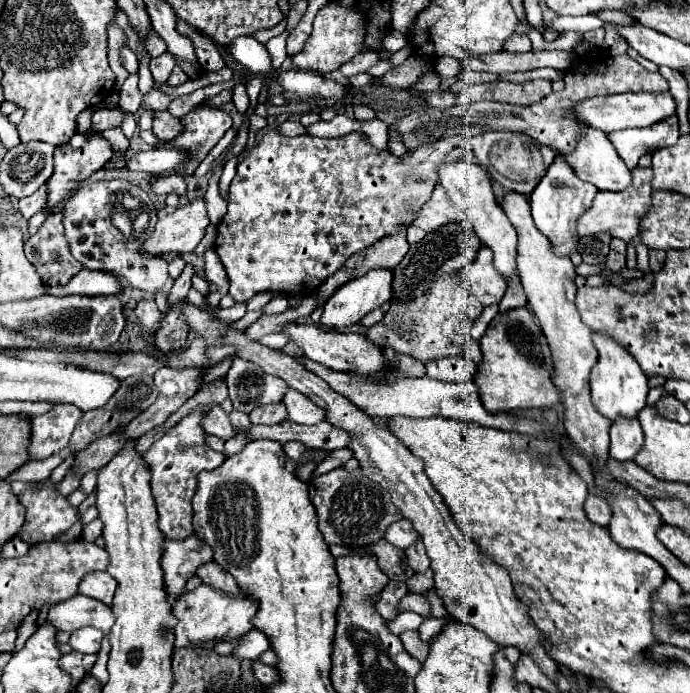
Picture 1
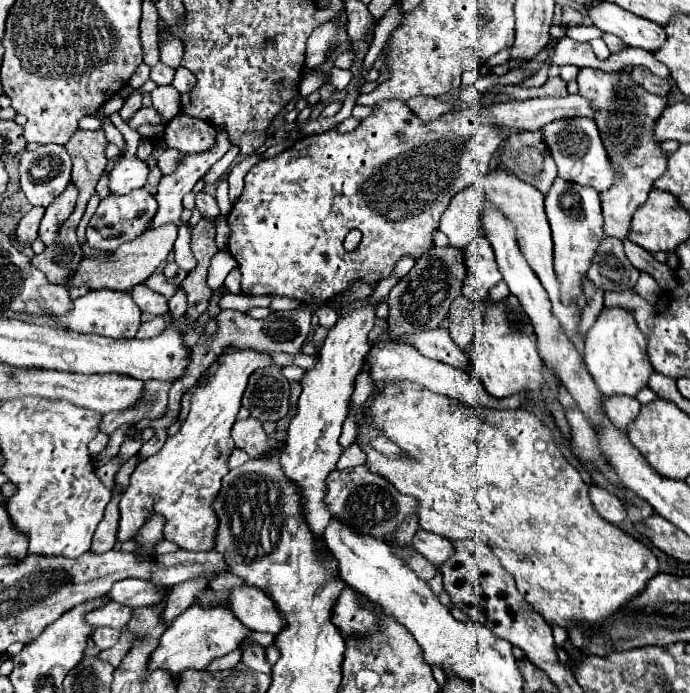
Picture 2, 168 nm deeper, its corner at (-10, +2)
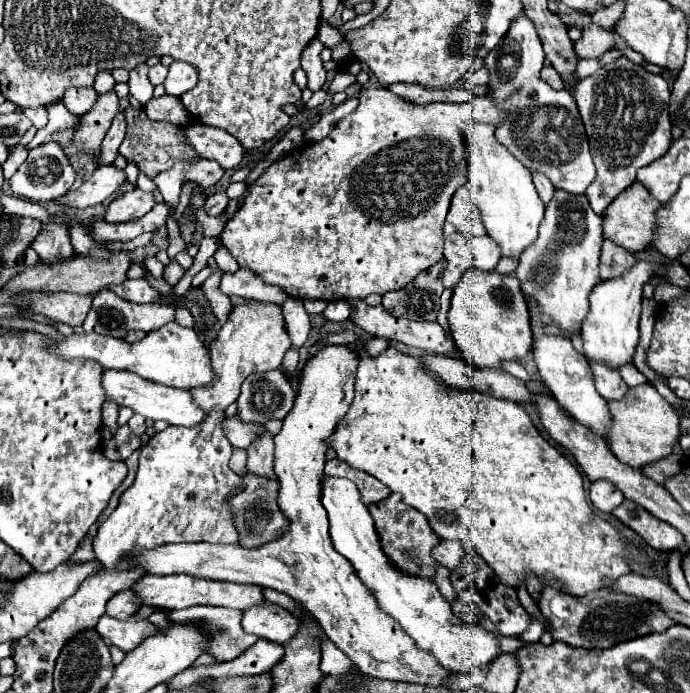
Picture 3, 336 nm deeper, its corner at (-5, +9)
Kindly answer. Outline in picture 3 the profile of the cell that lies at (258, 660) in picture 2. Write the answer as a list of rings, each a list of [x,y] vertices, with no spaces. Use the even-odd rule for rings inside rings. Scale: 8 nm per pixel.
[[[193,606],[185,610],[169,612],[171,622],[197,620],[205,630],[211,632],[213,640],[209,642],[209,652],[217,658],[217,662],[227,662],[237,658],[243,650],[257,642],[257,636],[247,634],[241,628],[243,612],[231,608],[211,608],[211,606]]]

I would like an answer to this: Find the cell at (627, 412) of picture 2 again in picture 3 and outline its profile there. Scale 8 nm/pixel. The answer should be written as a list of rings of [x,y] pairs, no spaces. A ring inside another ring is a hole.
[[[591,364],[591,370],[593,370],[597,392],[605,400],[621,400],[625,396],[625,392],[629,390],[629,386],[623,382],[623,378],[619,376],[617,370],[605,368],[601,364]]]

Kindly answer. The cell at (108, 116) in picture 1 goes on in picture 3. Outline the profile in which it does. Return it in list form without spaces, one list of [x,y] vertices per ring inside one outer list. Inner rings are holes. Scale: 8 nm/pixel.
[[[169,94],[161,98],[151,98],[149,104],[145,104],[143,108],[149,120],[165,120],[177,126],[187,126],[191,120],[191,116],[187,114],[187,110],[181,104],[181,98],[175,98]]]

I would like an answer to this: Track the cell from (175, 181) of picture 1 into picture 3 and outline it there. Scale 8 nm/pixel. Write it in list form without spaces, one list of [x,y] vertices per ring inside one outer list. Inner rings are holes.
[[[225,192],[209,194],[209,196],[207,196],[207,200],[205,200],[205,204],[203,204],[203,210],[205,210],[209,216],[219,216],[219,214],[223,214],[223,212],[225,212],[227,202],[229,202],[229,200],[227,200]]]

